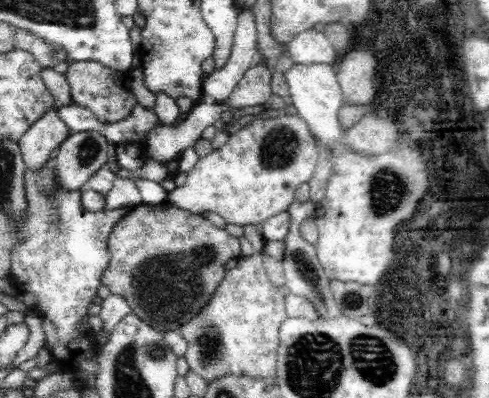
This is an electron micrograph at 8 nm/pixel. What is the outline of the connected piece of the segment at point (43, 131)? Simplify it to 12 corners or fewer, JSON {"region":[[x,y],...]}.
{"region":[[49,105],[18,139],[25,169],[37,170],[71,134]]}

